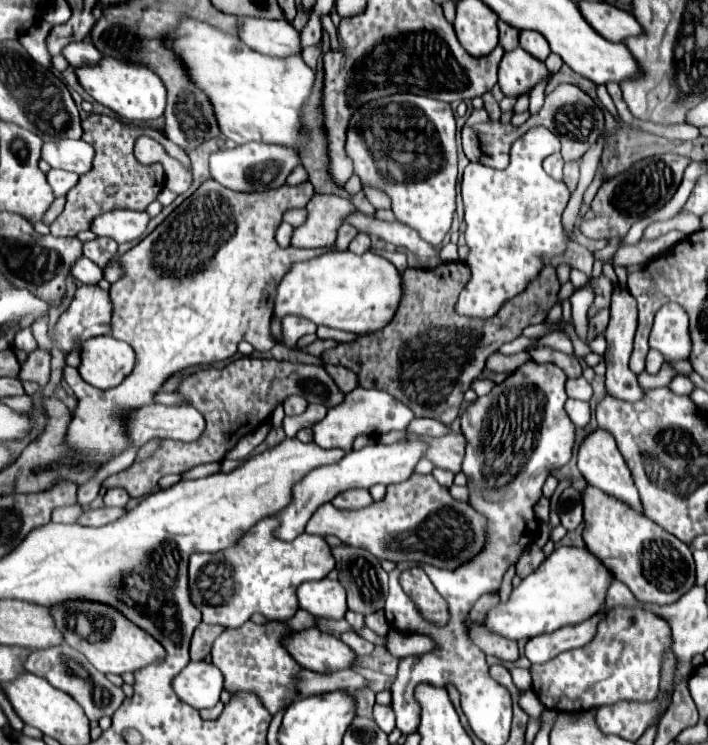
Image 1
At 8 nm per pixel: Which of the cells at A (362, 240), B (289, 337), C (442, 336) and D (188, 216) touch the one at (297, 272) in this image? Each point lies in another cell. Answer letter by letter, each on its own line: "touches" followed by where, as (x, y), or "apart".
A: touches (357, 254)
B: touches (300, 317)
C: touches (394, 313)
D: touches (279, 282)

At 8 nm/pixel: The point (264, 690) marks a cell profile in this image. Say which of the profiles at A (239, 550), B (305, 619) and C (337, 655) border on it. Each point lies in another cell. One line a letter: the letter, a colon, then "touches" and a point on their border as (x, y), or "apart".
A: touches (239, 626)
B: touches (288, 627)
C: touches (290, 653)

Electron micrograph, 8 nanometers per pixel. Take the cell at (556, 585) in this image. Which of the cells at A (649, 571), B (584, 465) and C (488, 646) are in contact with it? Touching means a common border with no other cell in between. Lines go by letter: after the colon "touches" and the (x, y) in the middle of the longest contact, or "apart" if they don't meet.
A: touches (600, 561)
B: apart
C: touches (507, 638)

